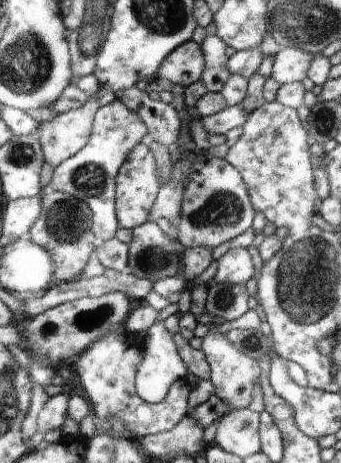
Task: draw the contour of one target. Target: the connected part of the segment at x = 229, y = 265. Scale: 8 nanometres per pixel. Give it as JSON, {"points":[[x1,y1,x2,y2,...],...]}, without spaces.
{"points":[[231,247,217,260,217,265,214,277,217,282,245,285,255,275,255,267,247,248]]}

